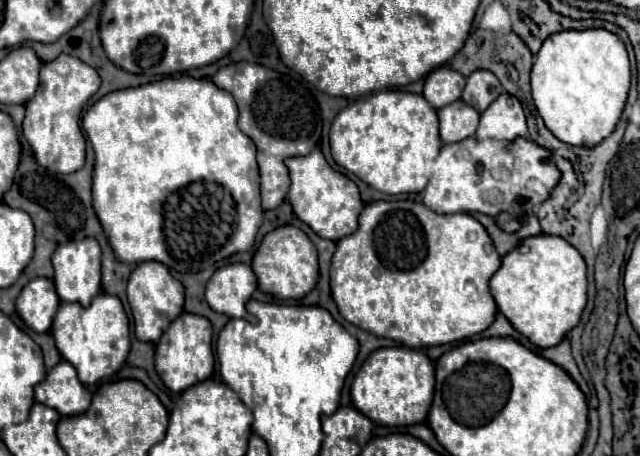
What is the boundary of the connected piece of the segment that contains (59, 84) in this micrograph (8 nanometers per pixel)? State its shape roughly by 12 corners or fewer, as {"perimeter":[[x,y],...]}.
{"perimeter":[[71,54],[41,66],[23,134],[51,172],[83,166],[79,120],[97,70]]}

